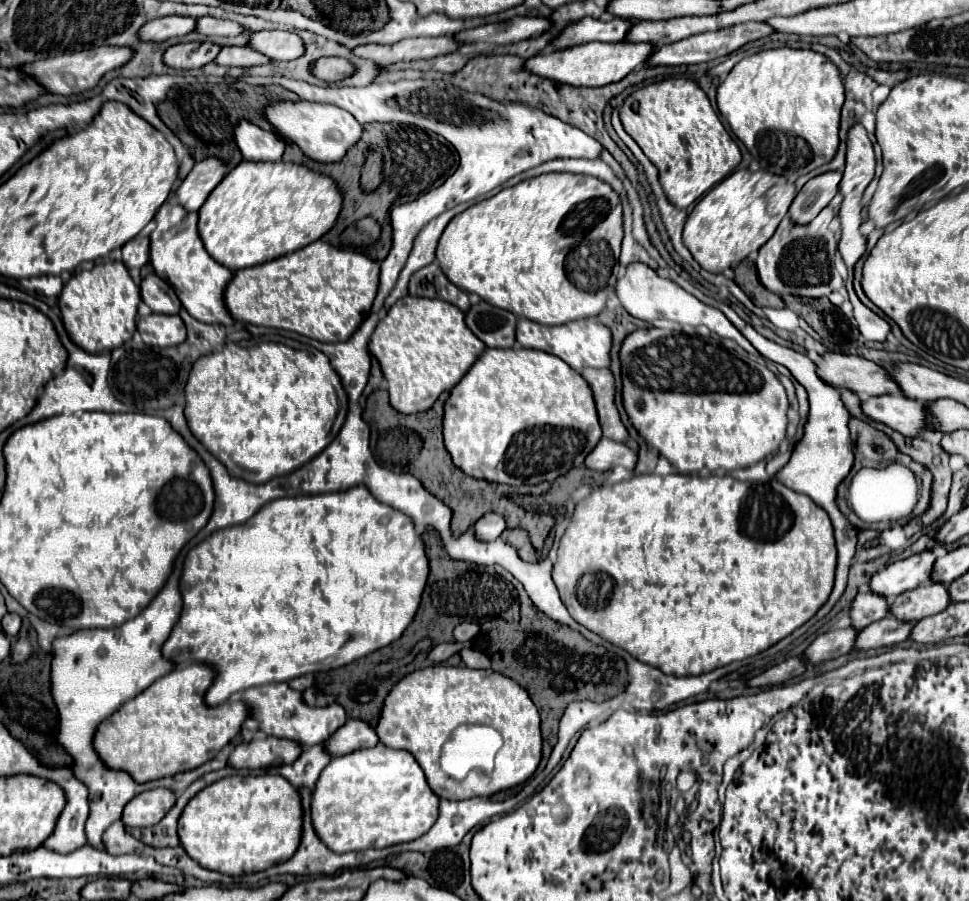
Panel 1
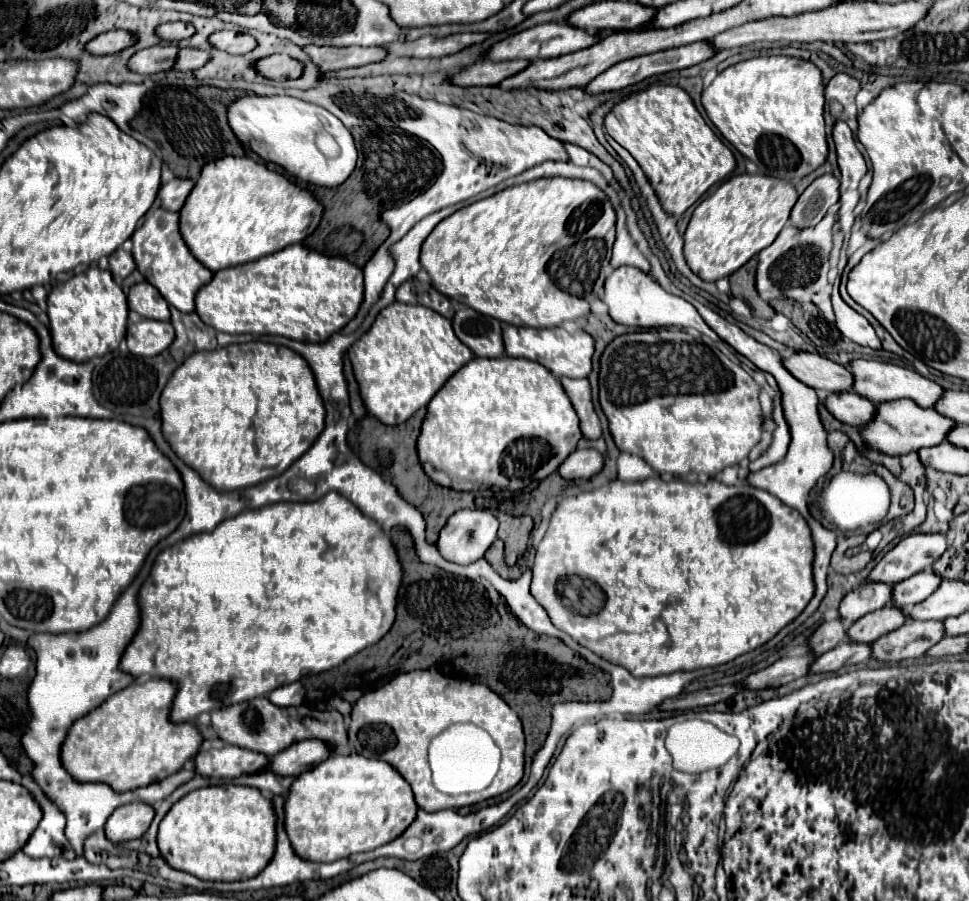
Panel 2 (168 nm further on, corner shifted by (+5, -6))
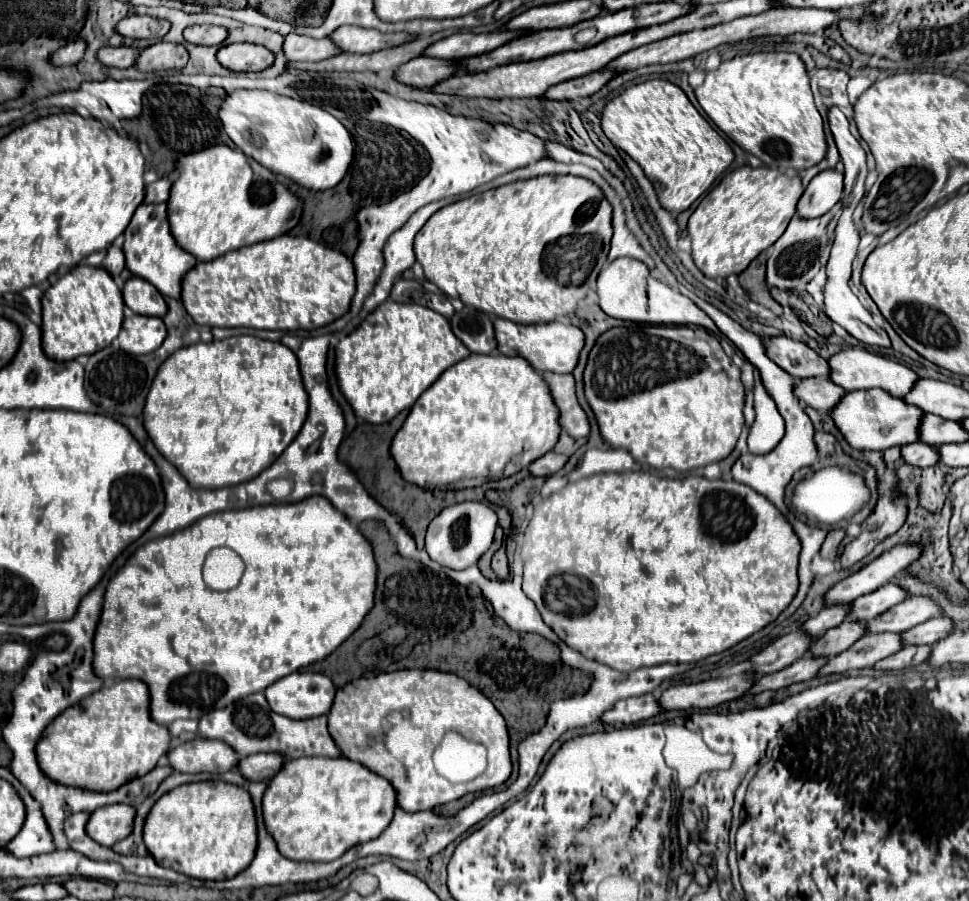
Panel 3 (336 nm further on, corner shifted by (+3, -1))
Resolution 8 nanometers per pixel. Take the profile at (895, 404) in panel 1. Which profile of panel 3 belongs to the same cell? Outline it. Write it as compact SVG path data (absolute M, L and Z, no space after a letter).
M820 375L812 379L800 379L794 387L794 395L818 413L828 413L844 393L846 391L842 387L834 385L830 379L820 379Z

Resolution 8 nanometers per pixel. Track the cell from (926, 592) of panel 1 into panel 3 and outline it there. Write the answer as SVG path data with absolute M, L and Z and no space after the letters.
M844 621L842 625L834 627L832 631L826 631L820 639L816 639L810 645L810 653L812 655L828 655L828 657L834 657L834 655L842 653L844 649L848 649L862 635L864 635L864 623Z

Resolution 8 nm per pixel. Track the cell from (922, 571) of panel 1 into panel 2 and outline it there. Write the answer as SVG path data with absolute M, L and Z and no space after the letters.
M860 584L856 590L850 590L842 604L840 616L846 624L860 620L864 614L870 614L878 608L884 608L892 602L892 584Z

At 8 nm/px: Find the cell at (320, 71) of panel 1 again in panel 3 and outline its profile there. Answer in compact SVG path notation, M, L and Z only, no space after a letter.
M232 43L232 45L222 45L216 53L216 59L220 61L222 67L230 71L262 71L268 65L272 65L274 55L252 43Z

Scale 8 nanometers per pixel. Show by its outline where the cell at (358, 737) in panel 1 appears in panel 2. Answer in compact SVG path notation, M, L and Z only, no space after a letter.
M302 740L274 756L268 768L280 776L300 776L302 772L314 768L314 764L320 764L328 758L330 744L322 744L320 740Z

